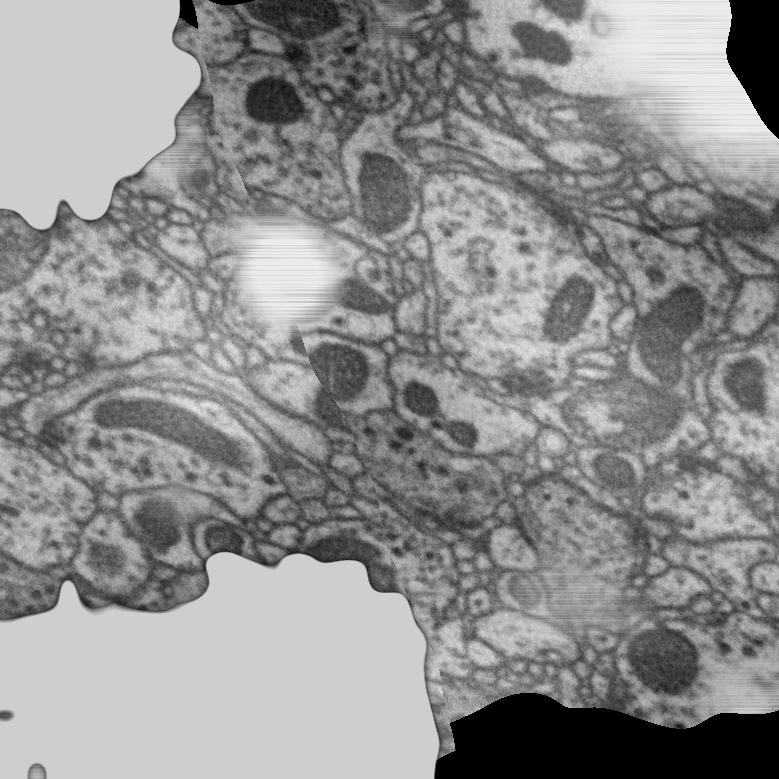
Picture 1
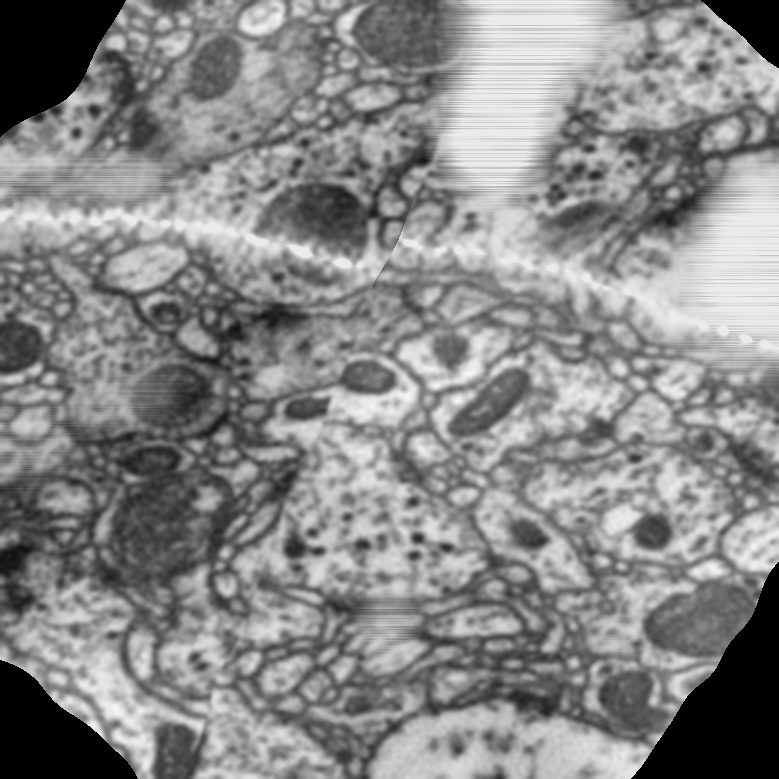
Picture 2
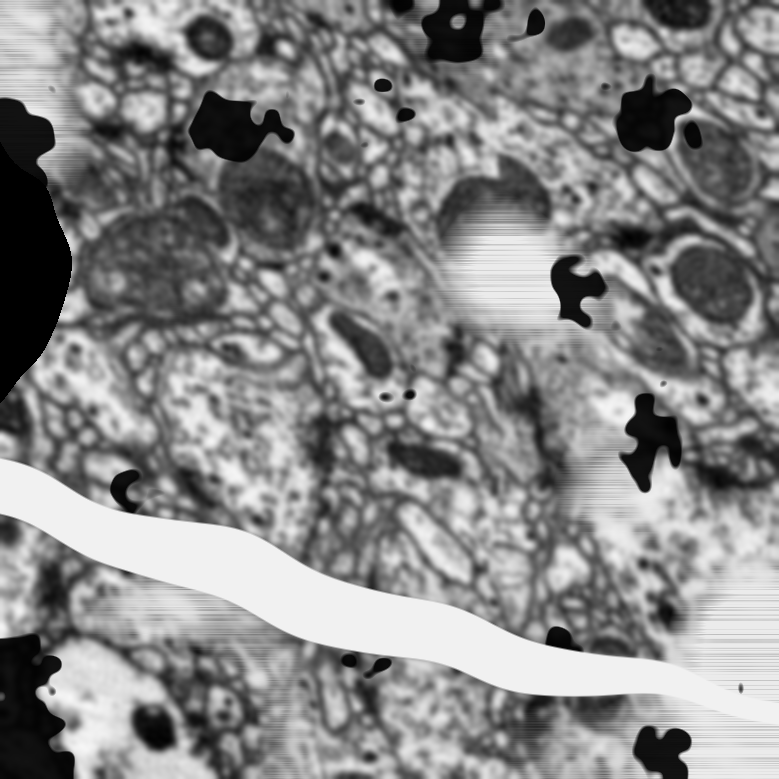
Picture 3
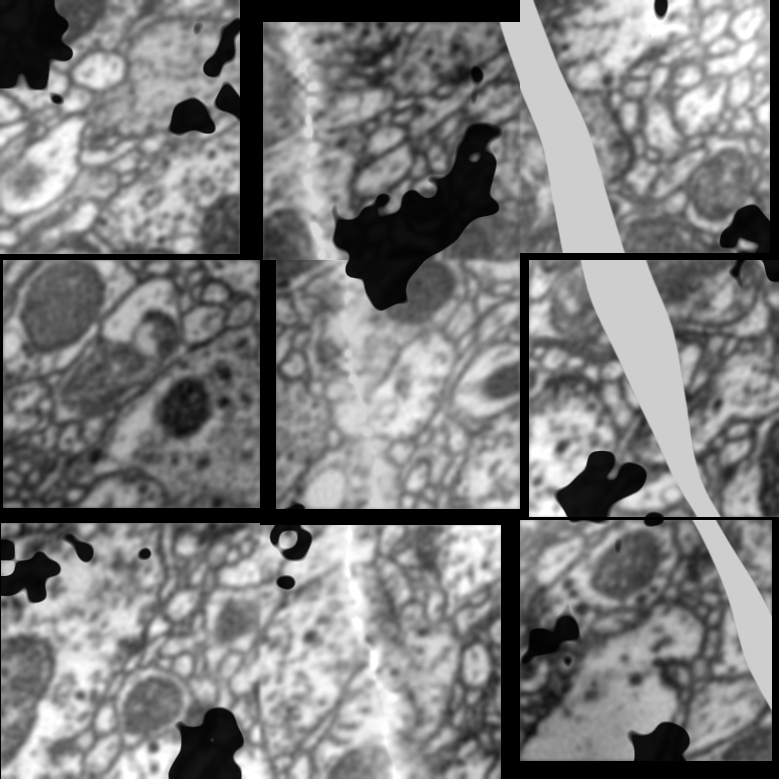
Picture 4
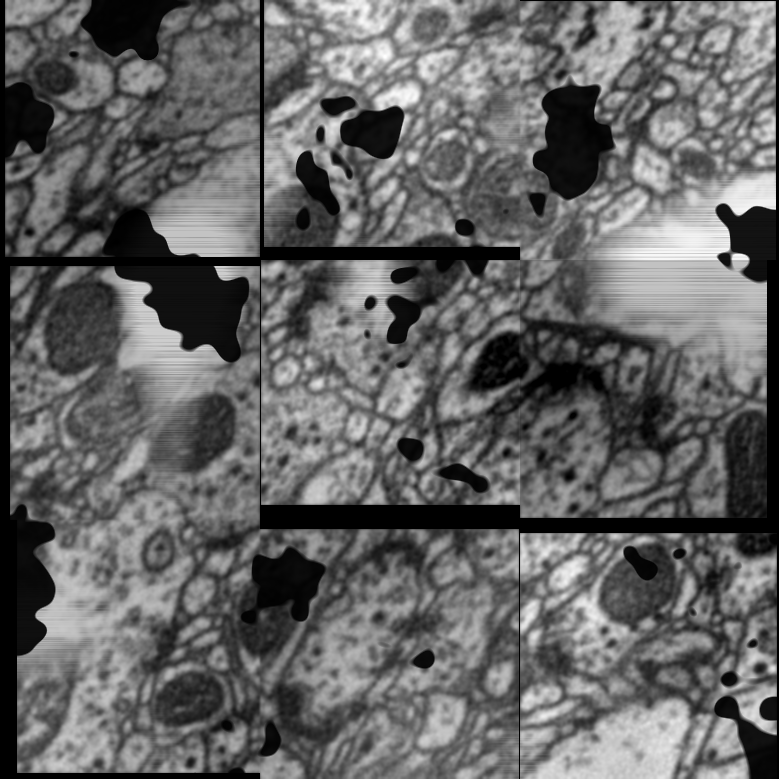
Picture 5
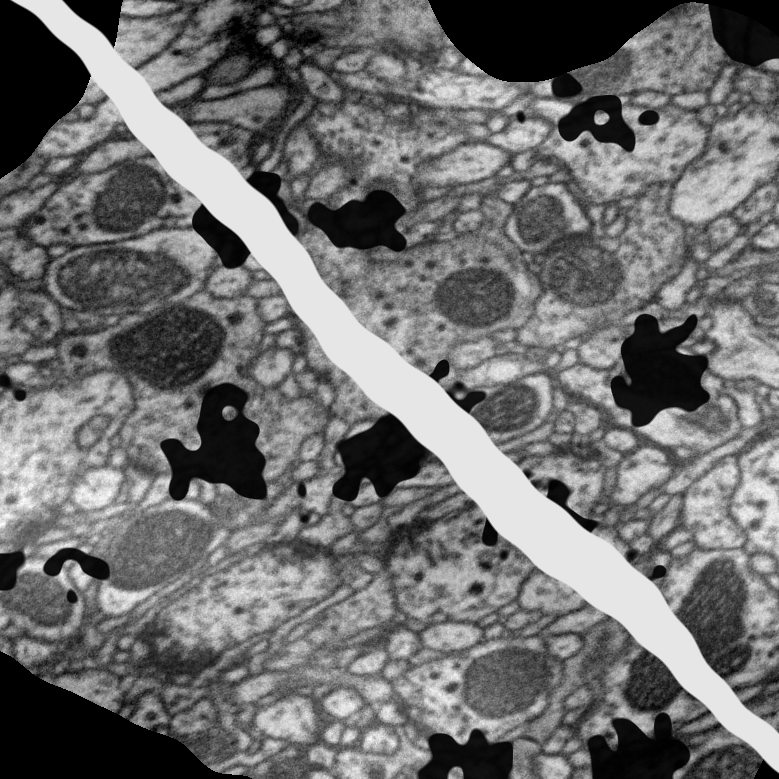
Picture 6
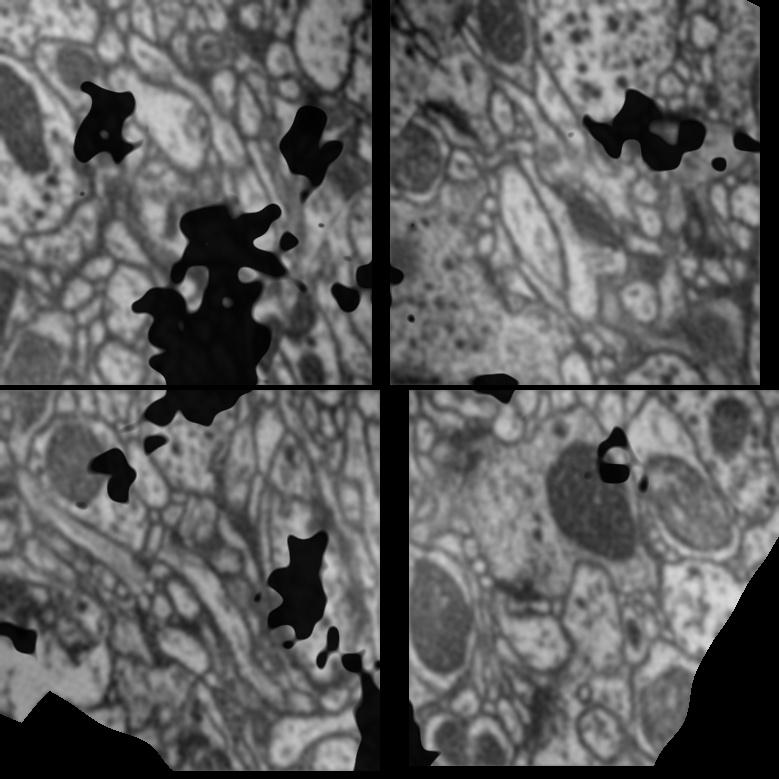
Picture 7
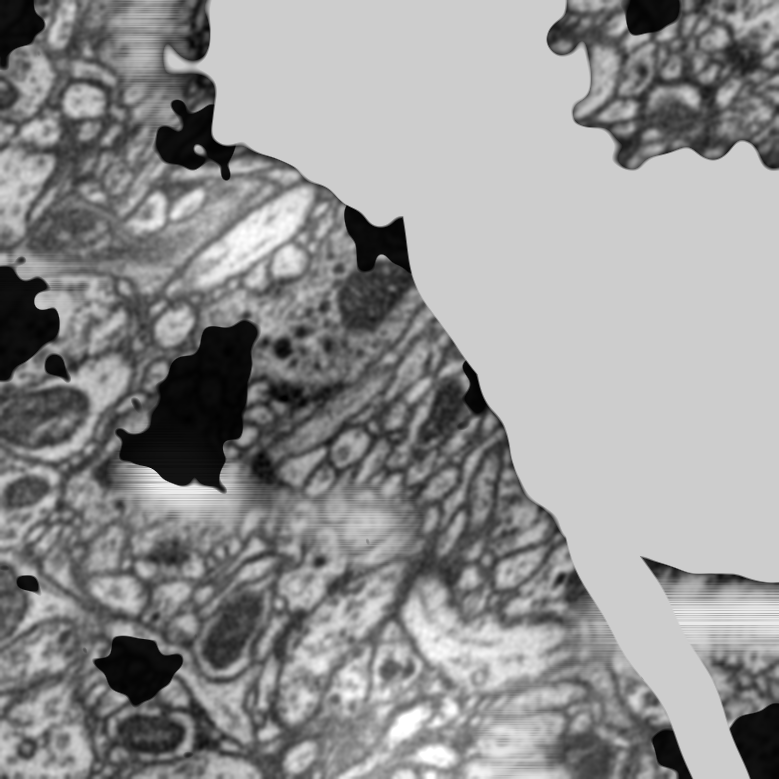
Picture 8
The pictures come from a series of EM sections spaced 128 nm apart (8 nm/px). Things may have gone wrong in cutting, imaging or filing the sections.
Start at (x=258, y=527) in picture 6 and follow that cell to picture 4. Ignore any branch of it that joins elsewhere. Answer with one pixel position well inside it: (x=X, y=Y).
(x=260, y=603)

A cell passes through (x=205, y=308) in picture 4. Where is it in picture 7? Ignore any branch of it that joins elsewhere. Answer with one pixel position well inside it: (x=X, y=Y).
(x=610, y=410)

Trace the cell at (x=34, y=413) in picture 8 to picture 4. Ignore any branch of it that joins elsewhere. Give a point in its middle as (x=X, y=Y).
(x=135, y=342)

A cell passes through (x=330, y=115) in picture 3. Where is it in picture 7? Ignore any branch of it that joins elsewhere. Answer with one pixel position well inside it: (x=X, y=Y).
(x=415, y=160)

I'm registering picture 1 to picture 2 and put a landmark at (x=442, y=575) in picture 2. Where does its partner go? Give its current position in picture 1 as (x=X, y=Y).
(x=472, y=192)

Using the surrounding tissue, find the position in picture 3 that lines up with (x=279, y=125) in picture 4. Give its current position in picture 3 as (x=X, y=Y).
(x=490, y=103)

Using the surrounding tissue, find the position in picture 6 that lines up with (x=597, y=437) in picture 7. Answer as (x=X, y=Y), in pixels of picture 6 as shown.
(x=207, y=309)

